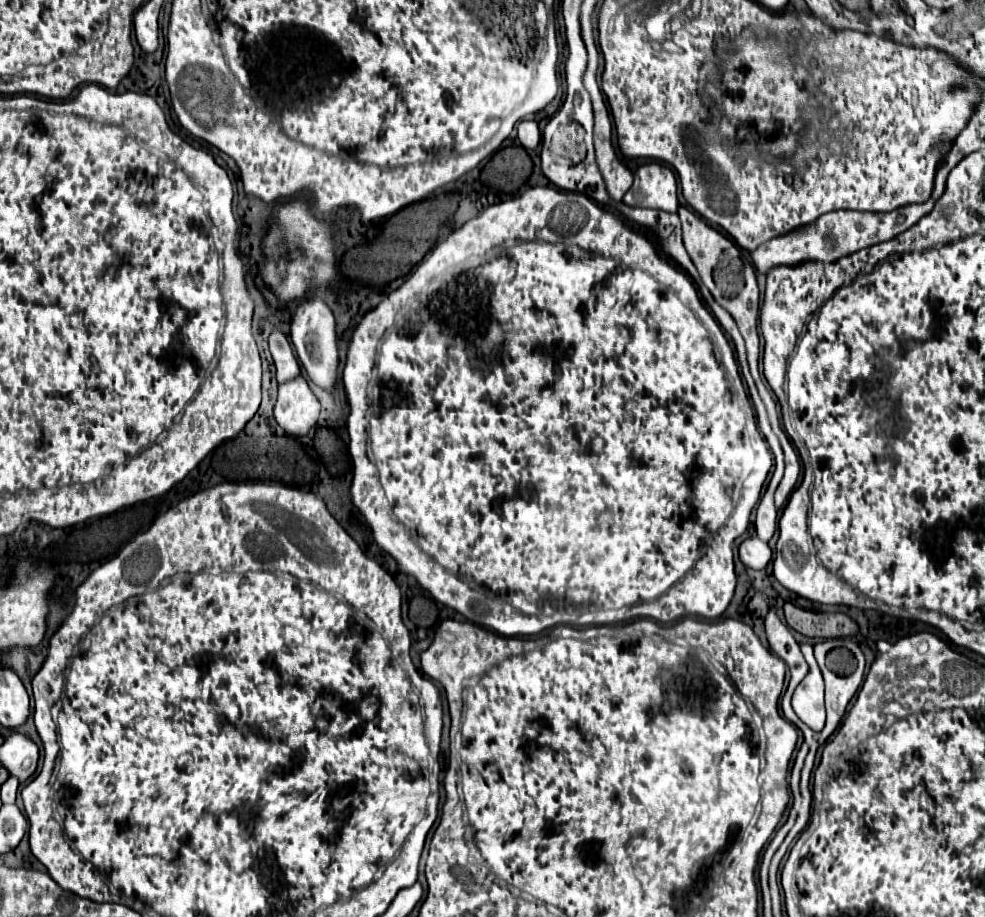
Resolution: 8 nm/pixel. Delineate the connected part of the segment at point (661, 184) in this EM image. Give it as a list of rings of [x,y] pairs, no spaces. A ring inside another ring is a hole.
[[[643,164],[635,172],[635,182],[625,194],[623,202],[631,208],[655,208],[663,212],[677,212],[677,182],[675,174],[663,164]]]

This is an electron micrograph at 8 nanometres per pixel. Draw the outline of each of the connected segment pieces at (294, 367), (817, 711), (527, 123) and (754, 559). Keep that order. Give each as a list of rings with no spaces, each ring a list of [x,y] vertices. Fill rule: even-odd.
[[[275,330],[269,336],[269,350],[271,350],[273,362],[277,366],[277,382],[279,384],[295,380],[301,374],[301,366],[299,366],[295,354],[293,354],[293,348],[283,332]]]
[[[803,644],[801,646],[803,656],[809,664],[809,674],[803,678],[803,682],[795,688],[793,694],[793,710],[795,714],[815,732],[823,730],[825,726],[825,706],[823,706],[823,676],[817,666],[817,660],[813,656],[813,646]]]
[[[523,120],[523,122],[519,122],[517,132],[519,132],[519,142],[527,150],[537,148],[537,144],[541,140],[541,132],[539,132],[539,124],[535,120]]]
[[[751,536],[747,538],[741,546],[739,546],[739,558],[741,562],[747,566],[747,568],[753,568],[753,570],[765,570],[769,560],[771,560],[773,552],[769,548],[767,542],[759,540],[757,536]]]

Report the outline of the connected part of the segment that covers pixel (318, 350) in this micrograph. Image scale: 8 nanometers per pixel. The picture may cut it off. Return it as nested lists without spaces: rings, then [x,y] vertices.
[[[317,296],[307,298],[299,304],[293,322],[291,322],[291,340],[297,348],[299,360],[307,370],[307,376],[319,388],[333,392],[337,382],[337,368],[339,368],[339,348],[337,348],[337,334],[335,334],[335,318],[333,312],[325,306],[325,302]]]

